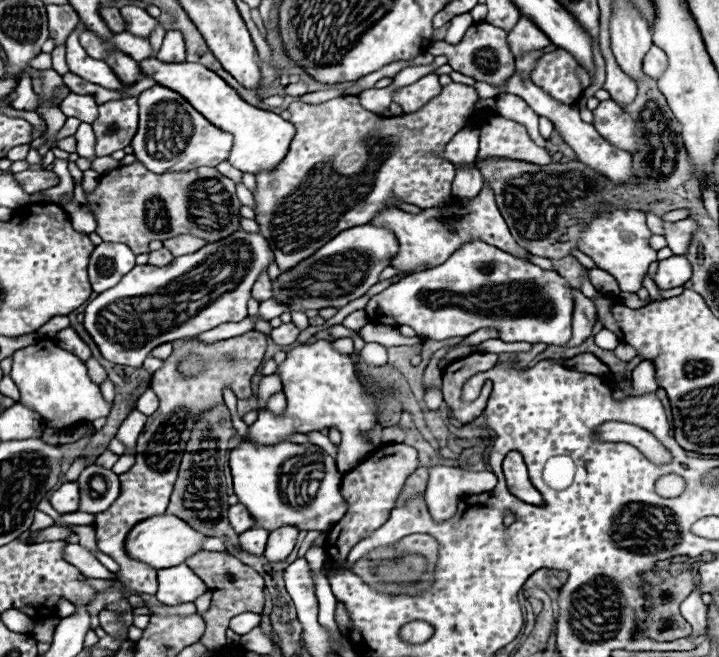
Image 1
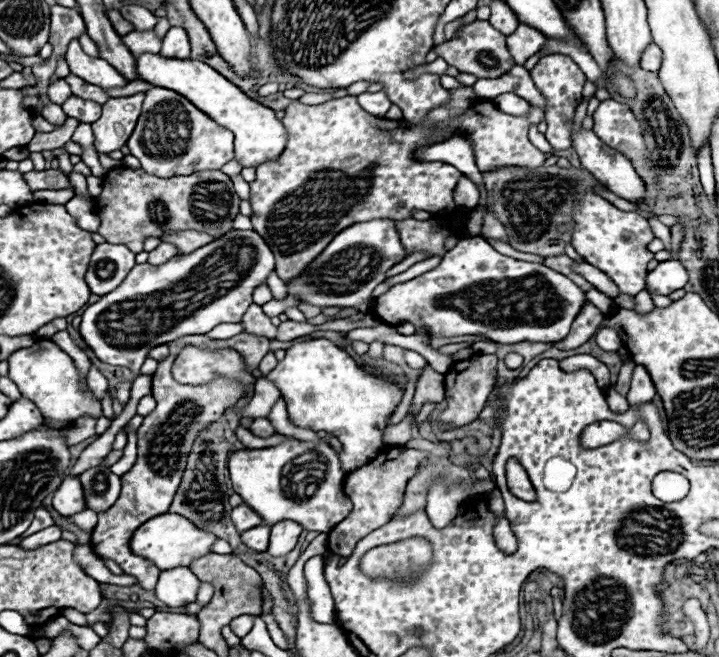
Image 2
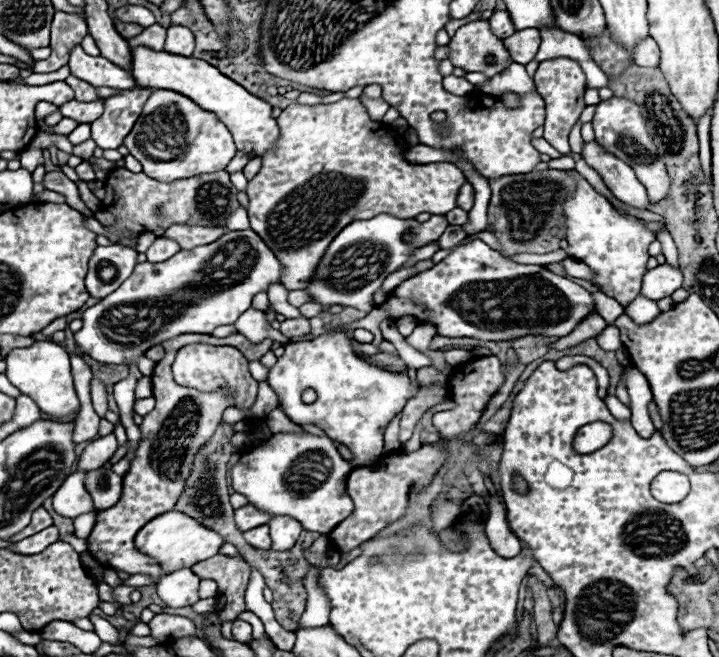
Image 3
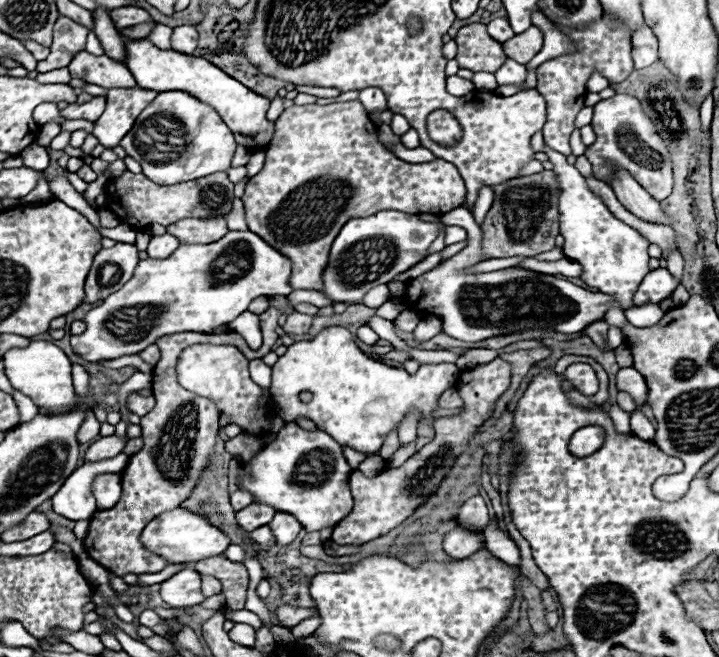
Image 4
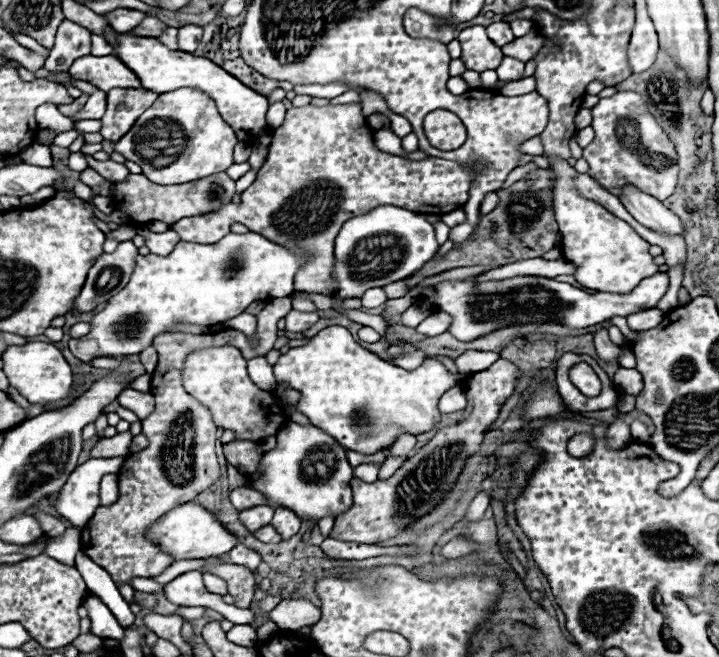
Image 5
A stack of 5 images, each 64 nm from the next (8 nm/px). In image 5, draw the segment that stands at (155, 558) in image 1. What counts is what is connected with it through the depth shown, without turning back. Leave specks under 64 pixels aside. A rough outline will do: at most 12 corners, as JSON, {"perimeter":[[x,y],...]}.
{"perimeter":[[198,504],[158,518],[146,538],[174,560],[226,554],[236,538]]}

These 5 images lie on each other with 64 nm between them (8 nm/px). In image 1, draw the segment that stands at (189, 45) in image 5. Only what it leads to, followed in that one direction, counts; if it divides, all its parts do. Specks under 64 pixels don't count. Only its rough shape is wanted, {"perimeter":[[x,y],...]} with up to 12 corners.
{"perimeter":[[168,30],[158,52],[160,62],[184,62],[182,34]]}

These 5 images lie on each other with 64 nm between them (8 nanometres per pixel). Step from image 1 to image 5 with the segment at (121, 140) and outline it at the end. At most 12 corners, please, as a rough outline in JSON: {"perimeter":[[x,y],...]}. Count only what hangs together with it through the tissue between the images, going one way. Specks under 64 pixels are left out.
{"perimeter":[[112,88],[100,118],[104,140],[118,142],[152,106],[156,92]]}

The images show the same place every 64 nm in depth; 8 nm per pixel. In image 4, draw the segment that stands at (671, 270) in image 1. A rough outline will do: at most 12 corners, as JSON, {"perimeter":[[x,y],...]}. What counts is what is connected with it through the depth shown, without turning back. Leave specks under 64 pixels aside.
{"perimeter":[[666,268],[650,270],[632,304],[658,304],[680,282]]}

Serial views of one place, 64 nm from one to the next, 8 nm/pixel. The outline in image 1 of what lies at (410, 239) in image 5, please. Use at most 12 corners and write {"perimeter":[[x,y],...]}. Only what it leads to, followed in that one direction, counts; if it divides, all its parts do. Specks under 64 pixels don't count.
{"perimeter":[[348,228],[272,280],[300,312],[342,308],[388,266],[396,238]]}

